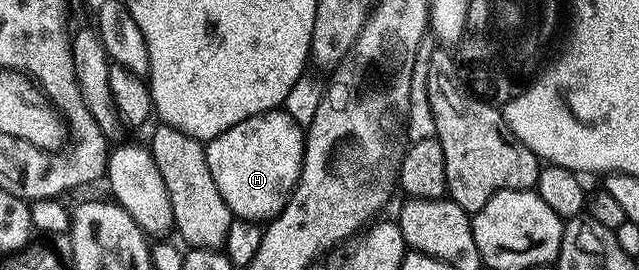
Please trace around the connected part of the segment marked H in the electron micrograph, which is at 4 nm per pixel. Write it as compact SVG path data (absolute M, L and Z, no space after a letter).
M284 111L261 113L244 123L236 123L224 135L205 142L208 171L216 179L216 191L224 195L235 217L259 223L278 216L294 191L302 170L304 131Z

